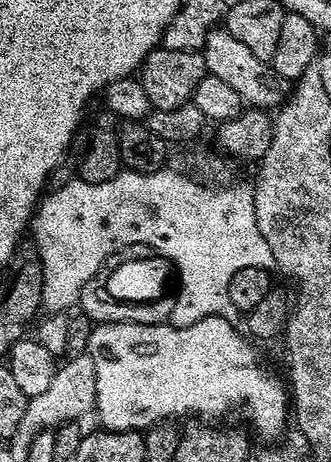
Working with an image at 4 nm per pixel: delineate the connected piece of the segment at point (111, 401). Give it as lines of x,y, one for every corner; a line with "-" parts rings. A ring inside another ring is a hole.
219,316
215,318
203,318
189,326
173,326
171,324
155,326
154,324
140,324
130,322
102,323
93,325
88,341
88,355
94,360
94,376
96,377
96,405
94,407
95,417
100,417
99,425
106,430
134,430
143,432
148,427
165,420
181,420
187,414
197,414
200,420
224,420
231,410
241,410
248,417
250,425
256,429
260,438
276,438
284,430
284,425
290,422
290,390
285,379
280,378
272,370
267,370
260,363
260,354
255,350
257,347
243,333
232,327
233,323
227,318

